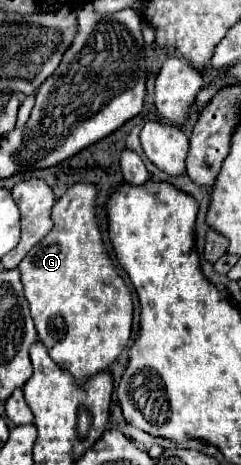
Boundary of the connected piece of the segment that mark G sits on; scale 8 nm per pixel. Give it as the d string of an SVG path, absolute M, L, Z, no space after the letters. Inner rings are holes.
M79 181L73 187L65 191L65 195L53 205L51 219L53 227L39 245L35 245L27 257L19 263L21 281L25 287L25 299L29 301L33 321L37 323L37 335L39 341L49 349L49 355L53 361L69 371L79 383L87 377L109 369L109 365L117 359L117 355L125 349L129 335L131 335L131 323L133 323L133 301L131 291L125 285L125 281L119 277L99 231L99 221L95 213L97 189L95 185L87 181Z

